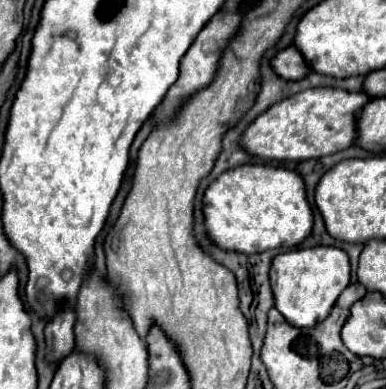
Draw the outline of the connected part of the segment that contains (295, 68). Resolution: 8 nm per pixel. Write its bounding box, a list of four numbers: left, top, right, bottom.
[271,45,311,81]

